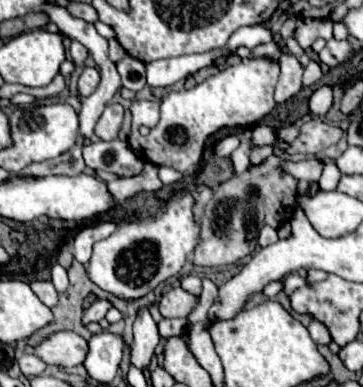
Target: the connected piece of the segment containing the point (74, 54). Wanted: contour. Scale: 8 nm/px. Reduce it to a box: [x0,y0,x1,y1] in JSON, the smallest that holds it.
[69,40,89,66]

